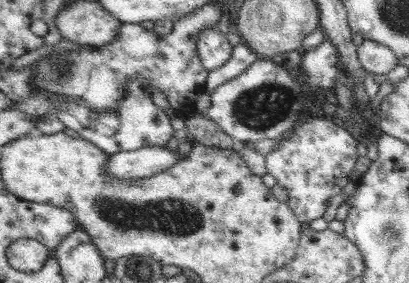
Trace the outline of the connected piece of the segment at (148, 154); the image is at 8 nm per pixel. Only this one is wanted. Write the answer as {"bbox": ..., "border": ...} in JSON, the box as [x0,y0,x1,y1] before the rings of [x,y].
{"bbox":[109,146,189,178],"border":[[[149,146],[143,150],[115,154],[109,162],[109,172],[119,178],[151,178],[171,170],[175,164],[187,158],[189,156],[181,156],[179,150],[173,152],[167,146]]]}

